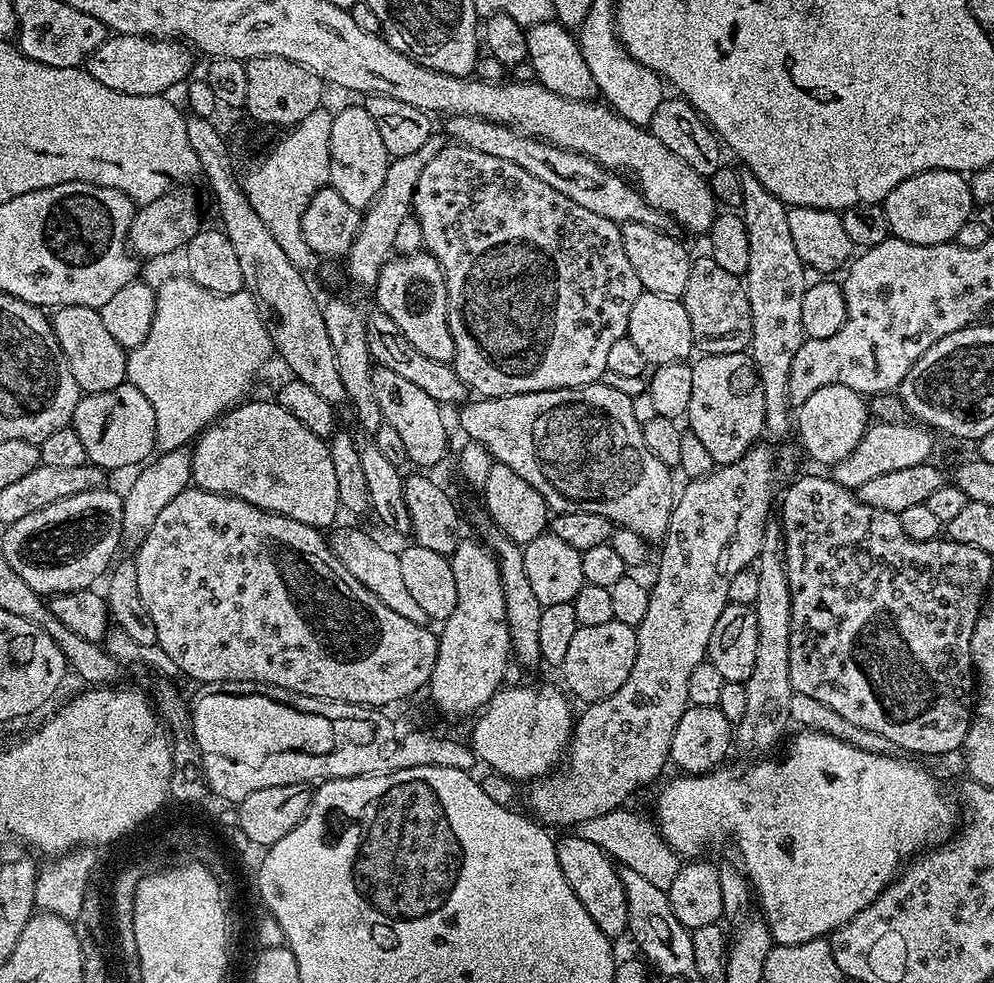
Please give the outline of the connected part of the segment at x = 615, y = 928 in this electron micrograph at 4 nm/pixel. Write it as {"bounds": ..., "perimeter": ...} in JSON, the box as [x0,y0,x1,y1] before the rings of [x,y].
{"bounds":[556,834,628,938],"perimeter":[[[574,834],[556,840],[556,854],[558,866],[562,866],[562,878],[570,882],[570,890],[578,894],[578,902],[582,902],[582,906],[586,906],[586,910],[596,919],[602,934],[609,938],[621,935],[628,925],[628,907],[624,905],[626,894],[612,857],[594,842],[586,842],[586,838],[578,838]]]}

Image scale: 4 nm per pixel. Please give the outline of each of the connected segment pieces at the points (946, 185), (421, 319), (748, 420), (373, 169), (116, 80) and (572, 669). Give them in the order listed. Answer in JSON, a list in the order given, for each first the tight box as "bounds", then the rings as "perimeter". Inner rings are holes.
[{"bounds":[882,170,974,246],"perimeter":[[[930,170],[906,178],[882,202],[882,207],[895,239],[922,246],[955,241],[964,223],[974,216],[971,183],[961,173],[950,170]]]},{"bounds":[374,250,456,361],"perimeter":[[[417,250],[407,254],[396,254],[386,259],[381,266],[380,276],[374,287],[375,303],[402,330],[402,334],[426,358],[455,361],[456,346],[448,325],[448,291],[446,278],[439,260],[427,250]]]},{"bounds":[686,351,765,465],"perimeter":[[[747,351],[735,352],[734,354],[714,354],[713,356],[701,355],[700,361],[695,361],[692,364],[692,373],[694,374],[694,382],[690,386],[690,406],[686,413],[687,427],[694,434],[698,434],[698,442],[702,442],[702,446],[706,446],[707,452],[710,453],[710,458],[717,465],[733,464],[743,452],[747,452],[761,439],[760,432],[765,431],[765,416],[764,416],[764,389],[761,388],[759,379],[756,374],[756,365],[752,363],[752,357]]]},{"bounds":[328,102,390,210],"perimeter":[[[356,102],[333,115],[330,126],[330,174],[328,184],[353,210],[364,210],[382,189],[390,163],[388,151],[382,146],[382,136],[374,118],[365,110],[363,103]]]},{"bounds":[86,35,193,97],"perimeter":[[[109,35],[98,50],[86,61],[86,71],[102,86],[110,86],[115,92],[131,96],[163,97],[175,84],[180,84],[192,72],[193,49],[176,38],[154,36]]]},{"bounds":[562,620,636,702],"perimeter":[[[611,620],[599,626],[579,626],[570,641],[566,662],[562,666],[563,687],[573,697],[576,695],[578,699],[584,700],[583,702],[610,698],[610,694],[614,694],[614,690],[618,690],[622,682],[626,682],[626,677],[634,667],[635,657],[636,629],[626,626],[626,622]]]}]

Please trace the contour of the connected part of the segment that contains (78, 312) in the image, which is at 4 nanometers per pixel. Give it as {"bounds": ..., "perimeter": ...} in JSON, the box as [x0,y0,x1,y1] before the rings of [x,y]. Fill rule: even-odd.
{"bounds":[51,306,128,393],"perimeter":[[[66,306],[55,309],[51,313],[52,329],[64,351],[64,361],[68,363],[70,374],[74,374],[74,382],[78,382],[81,393],[105,392],[114,390],[125,383],[128,374],[126,349],[106,330],[106,322],[102,322],[99,311],[86,306]]]}

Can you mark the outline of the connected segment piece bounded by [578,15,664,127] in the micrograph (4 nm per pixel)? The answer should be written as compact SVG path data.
M593 15L588 22L589 34L579 39L580 50L584 60L592 72L594 82L597 84L598 93L609 103L611 111L626 121L640 127L647 124L654 116L654 111L664 99L663 81L655 73L651 73L641 64L635 63L628 54L620 49L619 41L612 31L611 21Z

